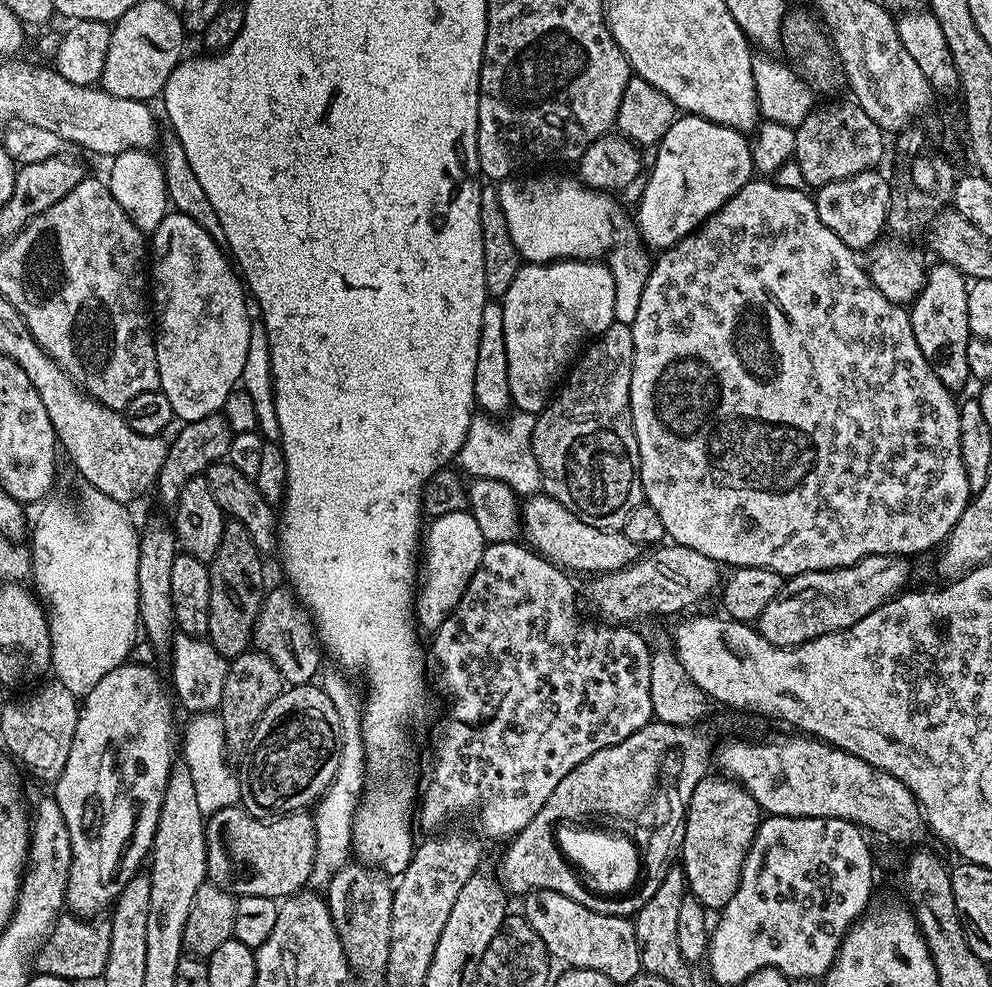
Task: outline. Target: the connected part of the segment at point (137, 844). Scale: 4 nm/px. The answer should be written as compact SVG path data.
M125 662L110 670L110 674L106 674L106 678L102 678L102 682L98 682L98 686L83 697L69 758L54 782L54 798L62 810L62 818L66 818L66 830L70 830L72 861L66 908L71 915L81 918L103 917L118 894L126 890L126 882L130 882L130 878L145 867L158 826L163 792L176 756L173 697L168 688L164 689L154 669L132 663Z

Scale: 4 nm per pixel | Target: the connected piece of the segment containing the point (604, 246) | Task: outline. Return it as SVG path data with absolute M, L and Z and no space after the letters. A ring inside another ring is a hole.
M524 176L519 178L509 178L499 181L498 191L500 193L500 201L502 202L502 214L506 214L506 226L510 226L510 238L514 238L514 246L518 250L521 261L529 264L550 264L554 260L594 260L597 262L603 261L606 258L606 263L609 270L614 274L614 314L616 315L615 323L631 325L634 318L638 314L638 302L642 302L642 290L648 281L650 271L650 255L649 249L646 247L640 229L636 227L636 221L631 215L624 213L624 208L615 200L613 193L608 190L601 190L591 187L584 183L583 180L572 176Z

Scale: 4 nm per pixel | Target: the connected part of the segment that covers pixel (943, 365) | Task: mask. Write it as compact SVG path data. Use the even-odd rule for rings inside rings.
M936 262L936 265L927 269L924 277L922 290L910 305L910 315L912 318L912 329L914 338L918 342L918 350L926 358L926 362L938 374L938 379L947 388L959 390L964 383L969 383L968 367L966 366L966 346L970 339L968 331L968 290L970 284L963 272L955 268L952 264Z

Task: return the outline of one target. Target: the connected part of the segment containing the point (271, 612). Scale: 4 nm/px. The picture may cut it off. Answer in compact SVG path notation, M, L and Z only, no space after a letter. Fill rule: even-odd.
M269 587L265 591L258 618L254 622L251 647L270 658L274 666L278 666L278 674L284 679L285 685L310 684L317 679L322 668L322 649L316 639L316 625L313 624L308 609L297 600L291 587L283 587Z

